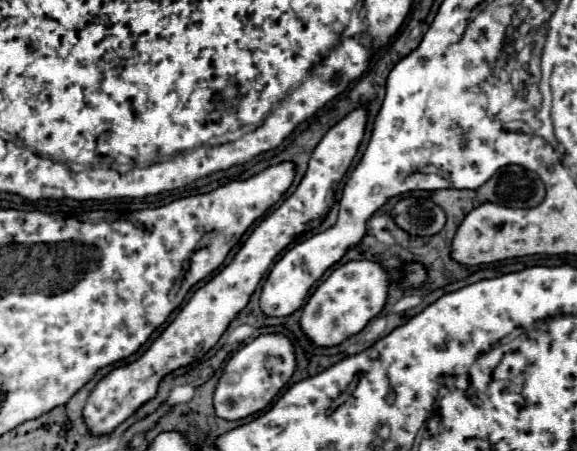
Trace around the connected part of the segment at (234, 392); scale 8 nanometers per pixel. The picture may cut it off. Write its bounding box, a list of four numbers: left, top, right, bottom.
[214,333,296,419]

